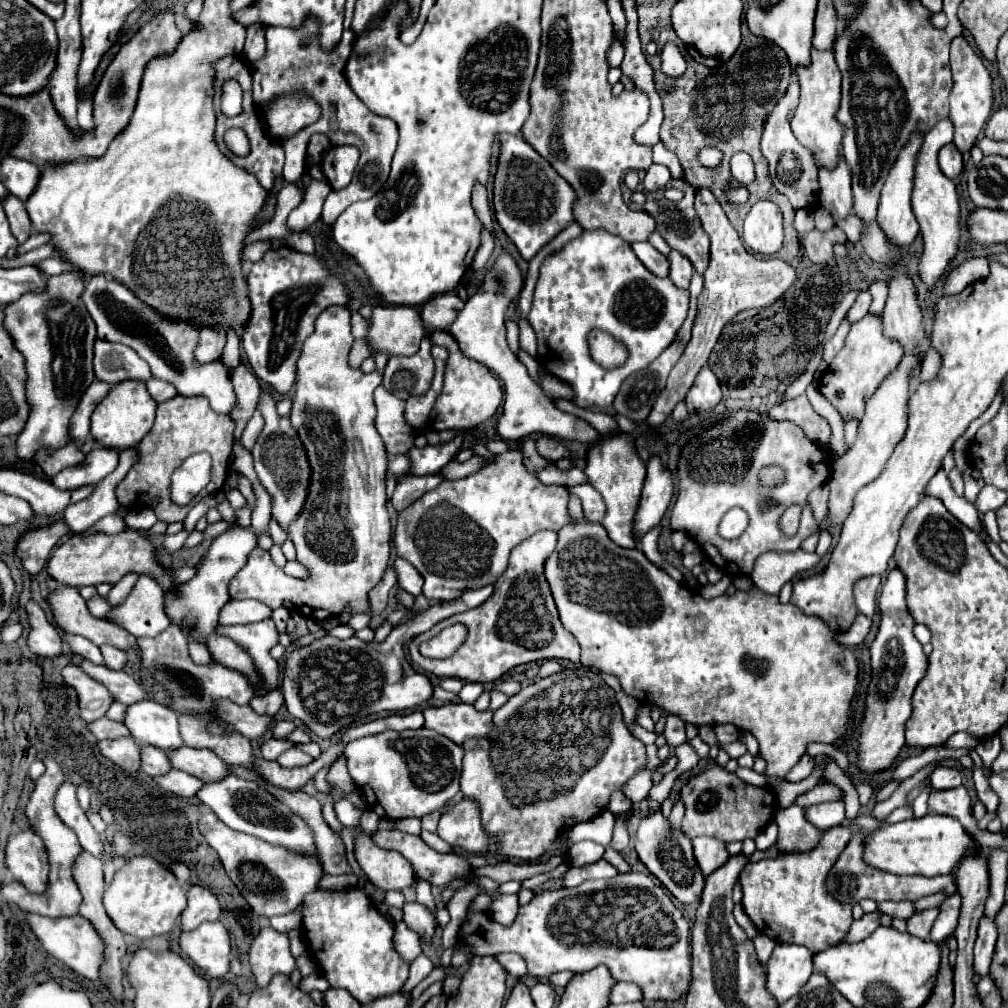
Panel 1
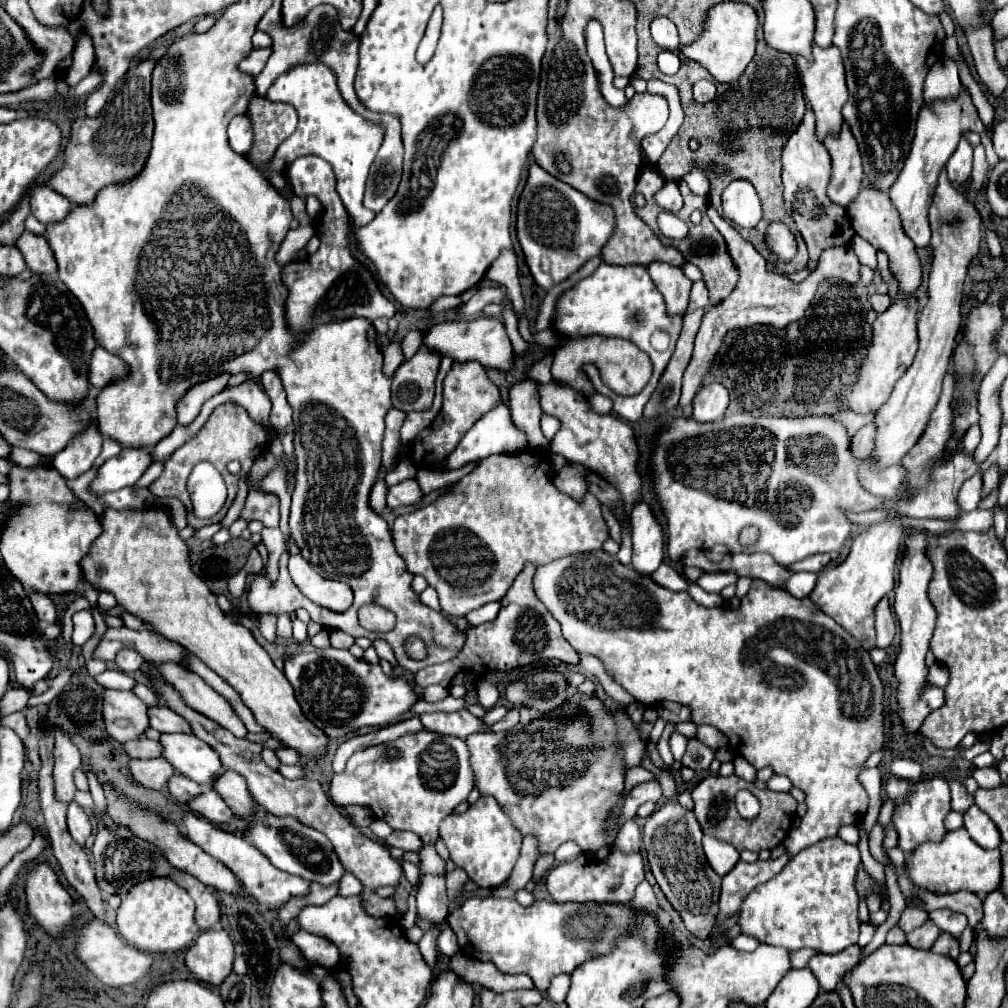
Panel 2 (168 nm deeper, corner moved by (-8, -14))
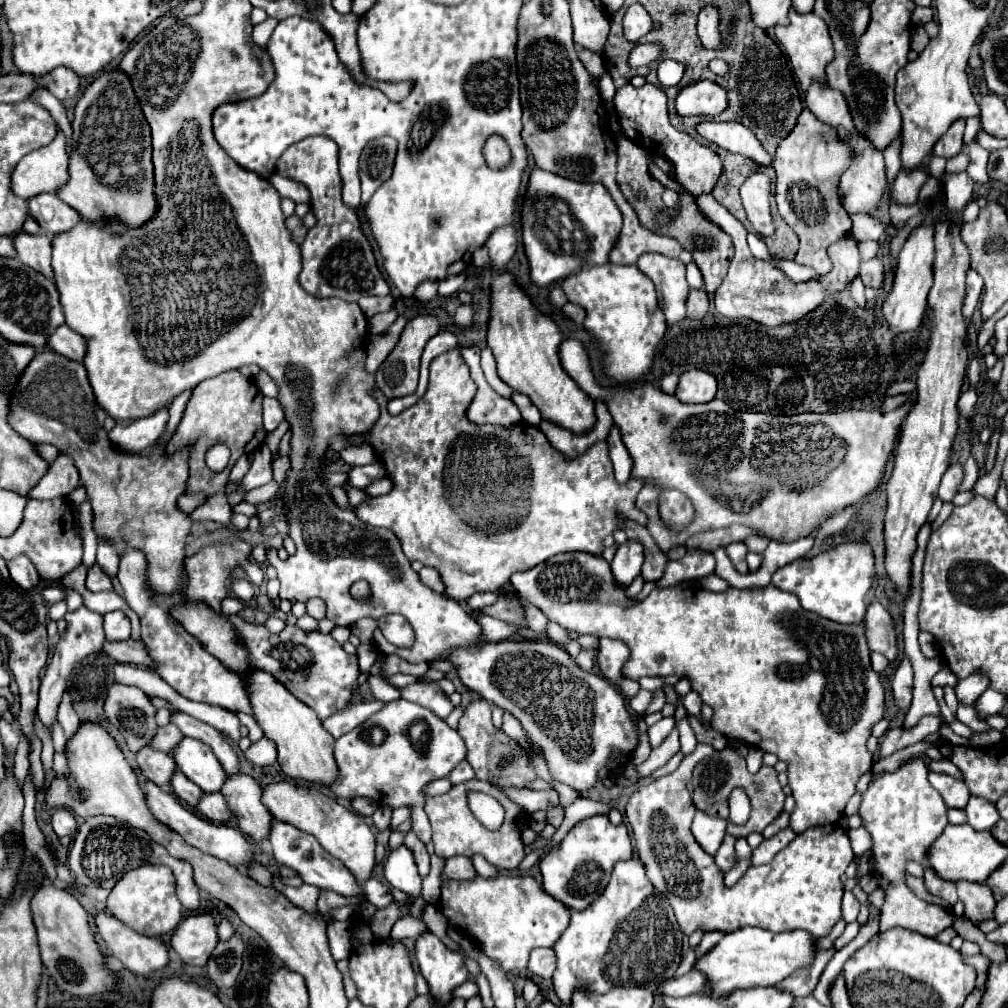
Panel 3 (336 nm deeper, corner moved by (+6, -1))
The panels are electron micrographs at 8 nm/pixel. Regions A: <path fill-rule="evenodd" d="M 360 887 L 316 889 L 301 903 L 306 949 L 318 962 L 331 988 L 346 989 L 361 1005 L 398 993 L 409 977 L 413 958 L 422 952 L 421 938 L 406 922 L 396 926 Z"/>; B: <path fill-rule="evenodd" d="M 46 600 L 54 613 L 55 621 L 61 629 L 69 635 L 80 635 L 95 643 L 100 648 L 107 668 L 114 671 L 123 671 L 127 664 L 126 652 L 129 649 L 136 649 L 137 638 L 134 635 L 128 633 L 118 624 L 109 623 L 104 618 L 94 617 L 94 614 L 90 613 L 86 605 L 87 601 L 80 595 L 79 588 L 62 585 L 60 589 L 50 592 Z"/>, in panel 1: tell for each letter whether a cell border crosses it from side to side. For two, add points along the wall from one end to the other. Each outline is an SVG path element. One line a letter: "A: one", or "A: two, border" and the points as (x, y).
A: two, border (395, 926), (392, 939), (393, 945), (409, 964)
B: two, border (99, 646), (102, 643), (111, 644), (125, 652)

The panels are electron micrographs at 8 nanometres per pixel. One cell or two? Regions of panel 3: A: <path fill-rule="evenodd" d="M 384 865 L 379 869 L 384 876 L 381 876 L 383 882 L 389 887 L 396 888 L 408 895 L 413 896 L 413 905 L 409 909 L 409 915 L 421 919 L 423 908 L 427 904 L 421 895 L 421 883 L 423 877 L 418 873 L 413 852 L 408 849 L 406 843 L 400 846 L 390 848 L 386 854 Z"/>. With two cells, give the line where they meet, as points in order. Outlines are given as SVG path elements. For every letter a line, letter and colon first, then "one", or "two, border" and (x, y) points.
A: one

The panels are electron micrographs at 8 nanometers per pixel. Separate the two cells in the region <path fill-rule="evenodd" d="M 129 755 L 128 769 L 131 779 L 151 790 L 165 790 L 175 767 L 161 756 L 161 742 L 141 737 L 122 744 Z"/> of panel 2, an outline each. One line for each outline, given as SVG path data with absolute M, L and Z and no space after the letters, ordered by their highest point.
M141 737L122 744L129 758L153 759L161 756L161 742Z
M162 756L153 759L129 758L129 774L136 783L151 790L165 790L175 767Z

